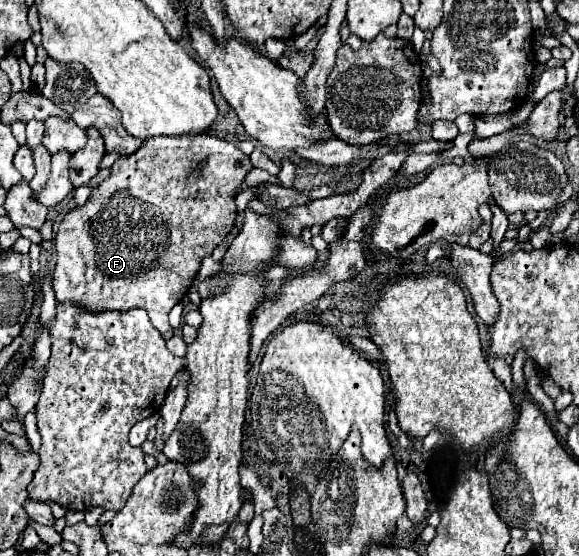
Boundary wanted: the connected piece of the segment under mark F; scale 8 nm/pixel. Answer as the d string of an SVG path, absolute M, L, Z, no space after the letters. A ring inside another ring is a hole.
M204 132L204 134L198 134L198 136L178 136L178 138L148 138L144 140L144 144L130 156L126 158L118 158L118 162L114 162L112 166L112 172L110 176L98 186L92 190L88 202L80 208L74 208L70 210L64 220L60 222L58 226L58 232L56 232L56 238L54 238L54 248L56 248L56 264L54 264L54 272L52 272L52 288L54 288L54 294L56 294L56 300L58 302L66 302L66 300L72 300L80 306L88 306L90 310L116 310L116 312L128 312L128 310L134 310L134 308L144 308L150 316L150 322L152 326L162 334L164 340L168 340L174 330L172 326L168 324L168 312L172 310L174 304L178 304L188 288L192 286L198 270L200 270L200 264L202 264L202 258L204 256L210 256L212 250L230 234L230 230L234 228L234 222L236 222L236 204L234 204L234 198L246 190L248 186L244 184L246 180L246 174L252 170L252 162L246 154L242 154L232 142L224 140L224 138L218 138L214 132ZM198 162L202 162L202 170L196 172L194 166L198 166Z

